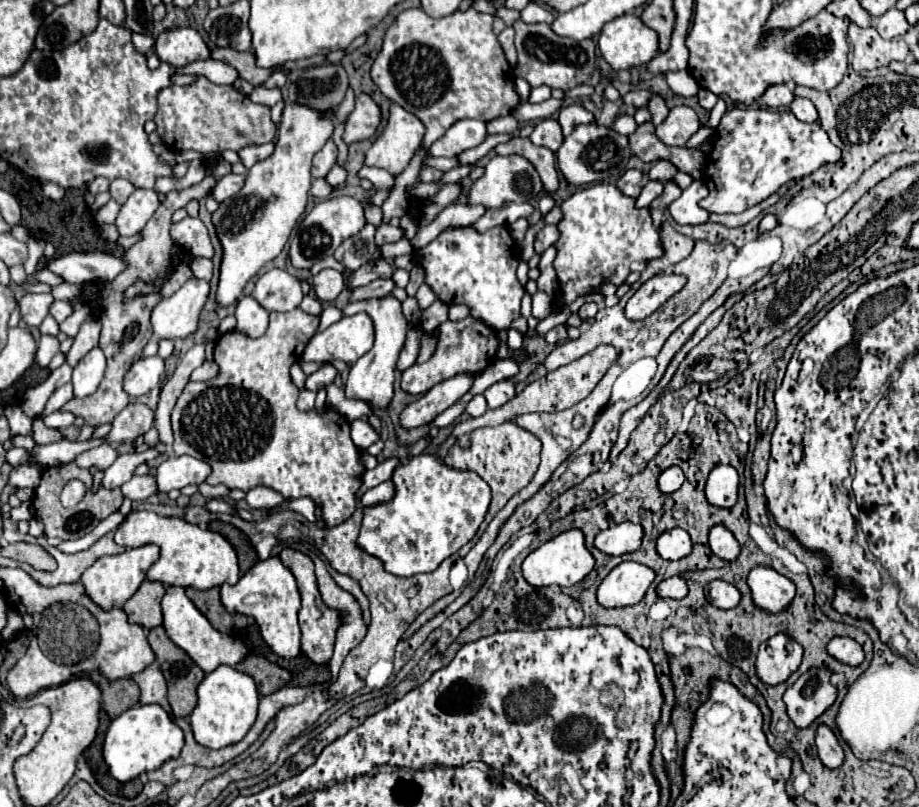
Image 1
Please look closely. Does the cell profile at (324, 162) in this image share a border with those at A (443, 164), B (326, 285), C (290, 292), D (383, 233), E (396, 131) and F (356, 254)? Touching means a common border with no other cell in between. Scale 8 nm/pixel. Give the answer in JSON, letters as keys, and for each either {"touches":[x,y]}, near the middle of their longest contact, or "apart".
{"A":"apart","B":"apart","C":"apart","D":"apart","E":"apart","F":"apart"}

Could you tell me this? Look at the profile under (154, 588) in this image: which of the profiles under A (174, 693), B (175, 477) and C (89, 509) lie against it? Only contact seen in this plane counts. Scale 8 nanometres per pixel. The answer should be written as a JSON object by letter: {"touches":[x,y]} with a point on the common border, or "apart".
{"A":{"touches":[155,627]},"B":"apart","C":"apart"}

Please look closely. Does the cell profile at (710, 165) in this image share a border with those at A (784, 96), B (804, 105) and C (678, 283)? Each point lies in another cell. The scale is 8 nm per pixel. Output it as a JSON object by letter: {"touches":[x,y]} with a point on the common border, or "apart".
{"A":{"touches":[776,108]},"B":{"touches":[800,119]},"C":"apart"}

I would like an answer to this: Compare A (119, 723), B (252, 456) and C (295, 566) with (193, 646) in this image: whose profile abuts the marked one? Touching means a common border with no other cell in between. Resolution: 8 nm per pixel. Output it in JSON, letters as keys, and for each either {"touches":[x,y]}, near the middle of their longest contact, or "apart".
{"A":"apart","B":"apart","C":"apart"}

